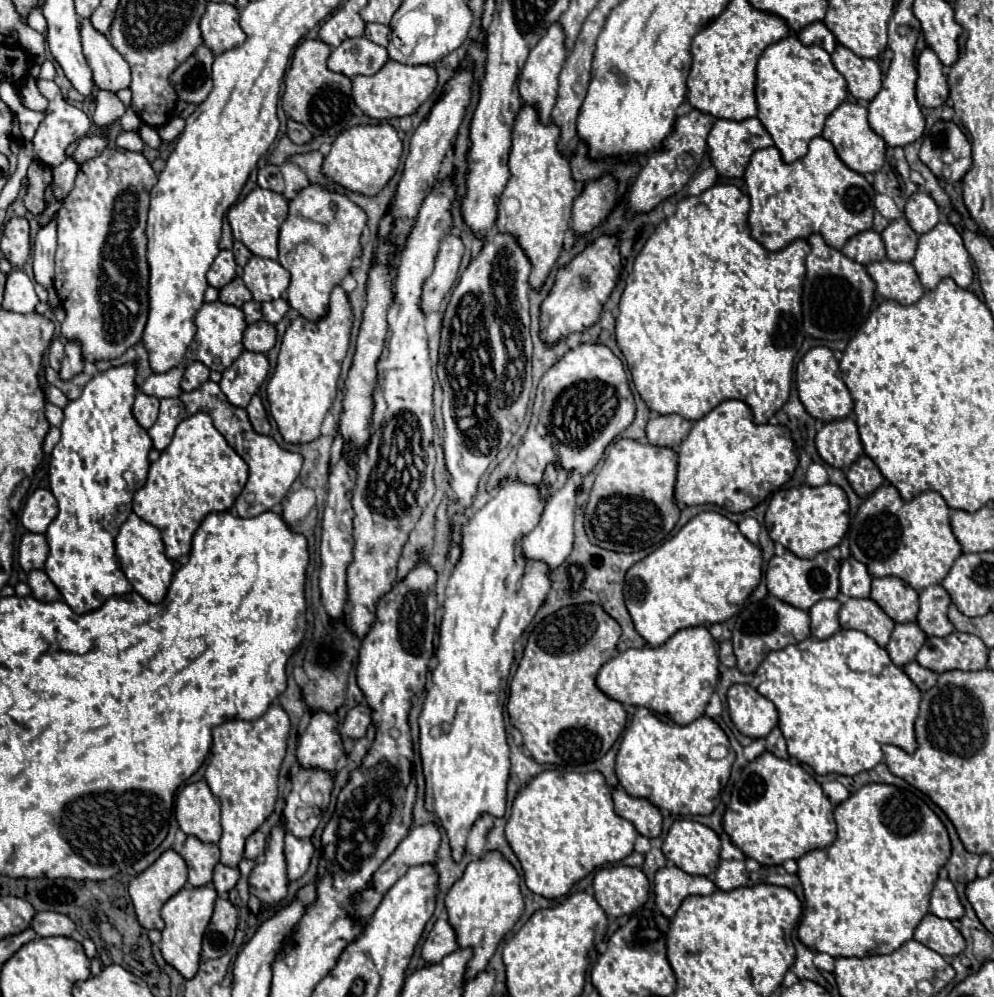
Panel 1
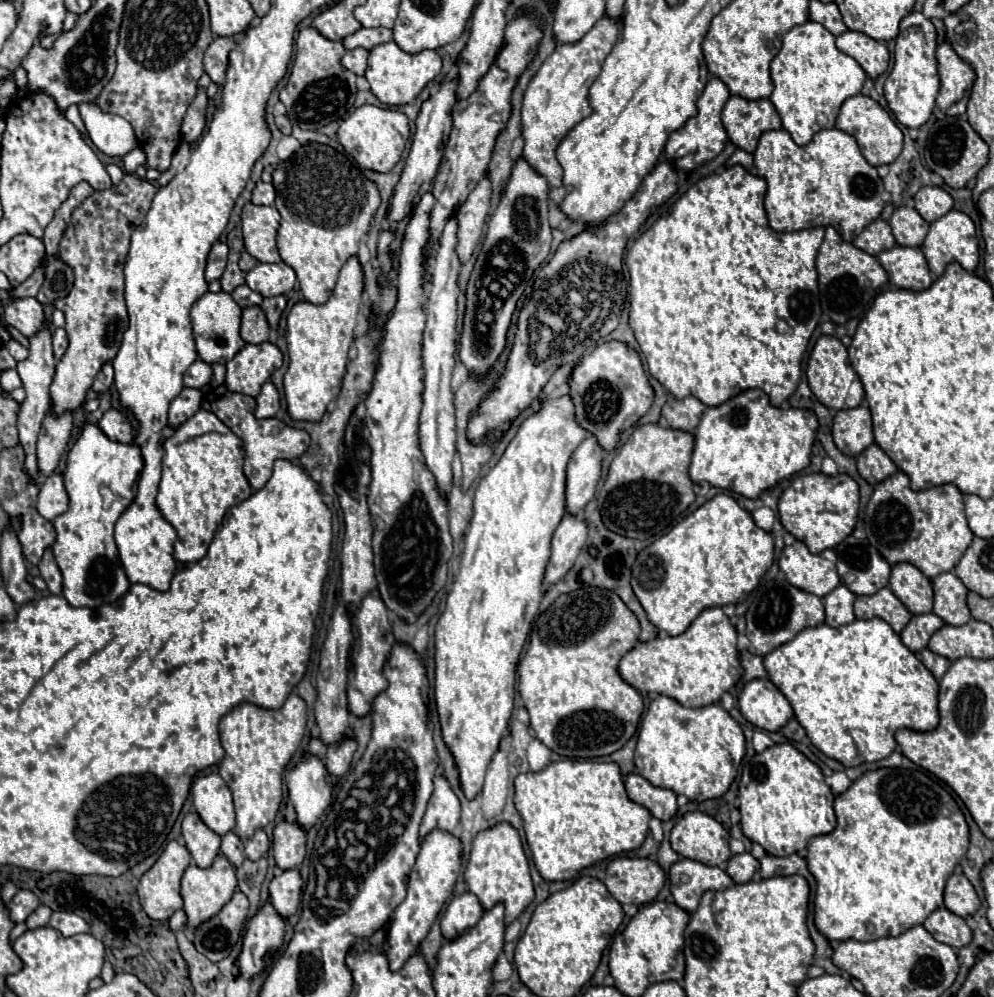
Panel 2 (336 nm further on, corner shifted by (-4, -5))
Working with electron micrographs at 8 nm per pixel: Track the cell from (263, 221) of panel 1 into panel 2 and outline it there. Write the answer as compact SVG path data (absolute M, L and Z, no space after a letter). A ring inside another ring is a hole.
M248 202L242 210L242 232L244 246L250 256L258 262L280 262L276 248L276 230L280 214L276 208L256 206Z

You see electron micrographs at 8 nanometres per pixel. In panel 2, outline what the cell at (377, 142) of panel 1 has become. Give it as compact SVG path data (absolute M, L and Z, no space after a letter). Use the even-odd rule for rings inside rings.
M370 104L356 108L338 128L338 142L346 148L346 152L362 168L376 170L376 172L392 170L392 166L402 156L408 136L410 136L410 126L408 126L406 114L402 114L400 110L378 108L378 106L370 106Z

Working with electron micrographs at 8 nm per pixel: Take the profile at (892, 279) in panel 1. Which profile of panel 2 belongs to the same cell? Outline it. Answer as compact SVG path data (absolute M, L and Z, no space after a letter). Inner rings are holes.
M894 246L880 252L878 260L898 288L926 290L932 284L932 272L920 246Z

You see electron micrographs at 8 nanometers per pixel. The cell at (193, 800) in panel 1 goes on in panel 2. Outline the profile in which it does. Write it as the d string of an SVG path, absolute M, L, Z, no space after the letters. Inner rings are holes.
M220 774L198 776L192 784L194 810L200 814L204 824L216 834L226 834L234 828L234 804L232 792Z

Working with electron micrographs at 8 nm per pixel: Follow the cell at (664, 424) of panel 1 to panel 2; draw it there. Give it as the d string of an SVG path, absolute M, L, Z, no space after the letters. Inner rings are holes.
M668 396L668 402L662 408L662 416L668 420L670 428L684 430L684 432L694 432L698 422L700 422L700 416L702 416L704 408L706 406L694 396L686 396L682 400L678 400L674 396Z

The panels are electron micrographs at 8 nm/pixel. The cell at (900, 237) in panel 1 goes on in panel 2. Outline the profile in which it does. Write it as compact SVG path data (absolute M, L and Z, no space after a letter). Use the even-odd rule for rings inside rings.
M910 206L896 208L890 218L890 226L900 246L920 246L928 234L928 222Z

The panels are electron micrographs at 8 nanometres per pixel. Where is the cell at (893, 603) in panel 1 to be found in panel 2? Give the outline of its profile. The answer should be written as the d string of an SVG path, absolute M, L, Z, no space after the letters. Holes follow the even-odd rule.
M894 564L888 586L912 614L932 612L932 582L914 564Z

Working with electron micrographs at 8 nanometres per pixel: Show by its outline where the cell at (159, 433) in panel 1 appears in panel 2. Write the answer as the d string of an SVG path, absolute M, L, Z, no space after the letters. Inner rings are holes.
M184 388L174 402L170 404L170 412L168 412L168 422L170 426L180 426L182 422L186 422L190 416L194 416L200 410L200 402L202 402L202 392L196 388Z

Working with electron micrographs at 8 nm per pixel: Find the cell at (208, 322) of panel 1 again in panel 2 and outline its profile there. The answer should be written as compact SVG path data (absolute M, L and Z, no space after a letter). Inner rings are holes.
M224 290L216 292L216 294L206 292L204 296L200 296L194 302L194 306L190 310L190 318L192 318L192 326L194 326L196 350L198 350L198 356L204 362L208 362L208 364L212 364L212 362L226 364L246 344L240 338L240 316L242 316L242 308Z

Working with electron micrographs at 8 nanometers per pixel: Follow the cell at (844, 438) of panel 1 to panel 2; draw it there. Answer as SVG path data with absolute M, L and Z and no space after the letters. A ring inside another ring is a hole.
M860 404L856 408L840 410L834 416L832 436L840 452L848 456L858 456L866 446L874 442L872 418L868 406Z

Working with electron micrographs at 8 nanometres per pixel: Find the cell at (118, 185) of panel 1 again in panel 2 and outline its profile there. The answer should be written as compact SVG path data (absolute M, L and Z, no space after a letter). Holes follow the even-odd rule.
M124 174L122 182L118 186L112 186L110 190L94 192L88 196L82 206L78 206L72 214L70 224L66 226L66 232L60 242L60 258L74 268L74 290L54 306L64 312L66 316L66 332L68 332L68 350L56 364L56 376L50 384L50 396L52 396L52 414L60 416L64 412L74 412L80 408L86 400L86 392L92 386L94 376L98 370L114 358L118 352L118 342L122 342L122 330L126 330L126 302L122 302L122 266L126 260L126 250L130 248L130 236L132 232L142 224L144 216L150 210L152 198L156 194L156 188L148 180L140 180L136 174Z

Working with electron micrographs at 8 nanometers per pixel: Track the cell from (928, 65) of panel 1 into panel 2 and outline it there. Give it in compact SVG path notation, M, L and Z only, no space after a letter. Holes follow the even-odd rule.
M944 42L936 50L938 56L938 72L940 72L940 92L936 98L936 106L948 114L958 116L966 112L968 90L976 80L976 72L968 62L964 62L952 48L952 44Z

